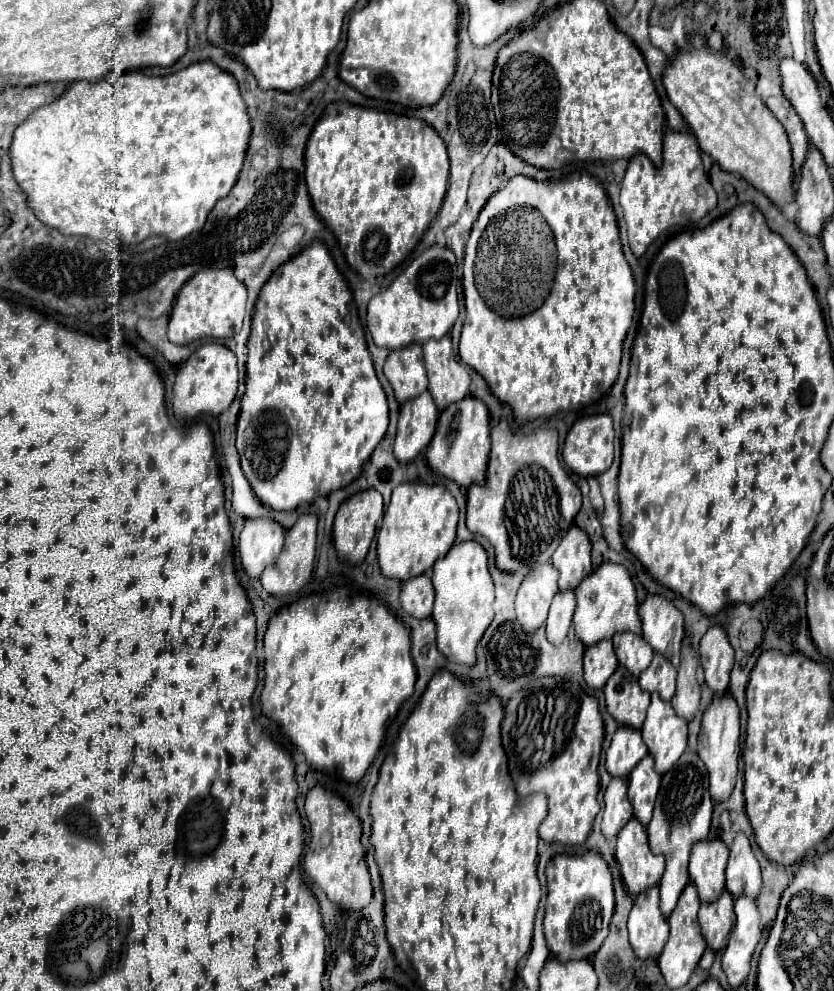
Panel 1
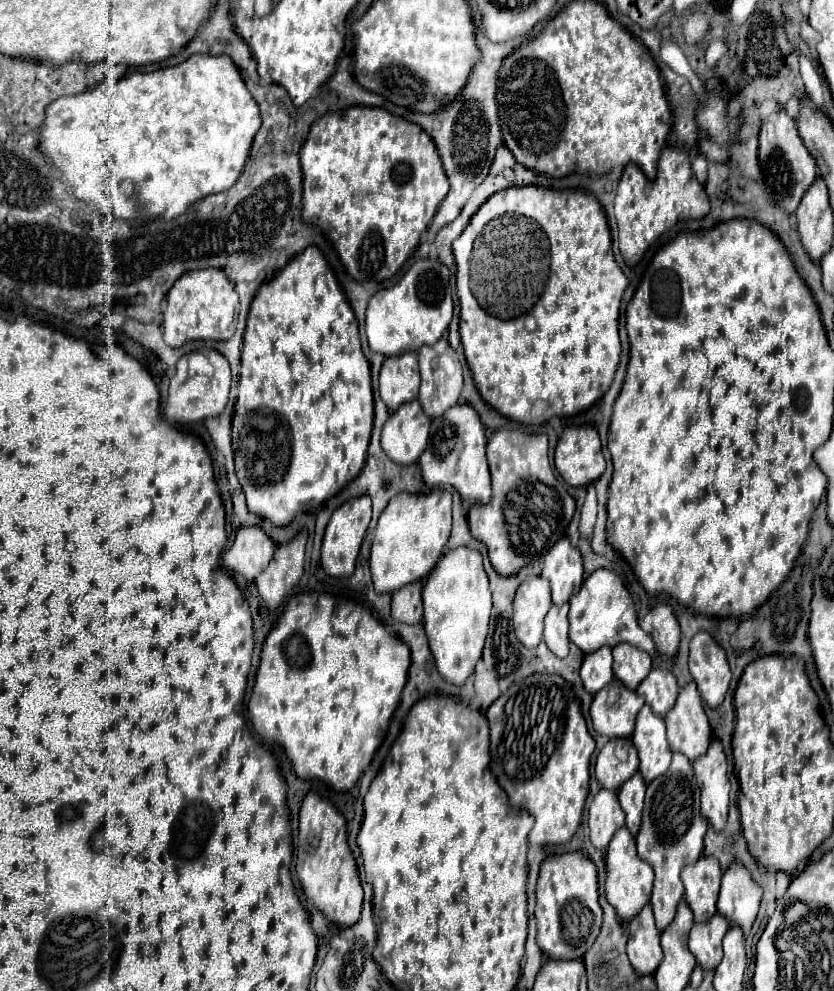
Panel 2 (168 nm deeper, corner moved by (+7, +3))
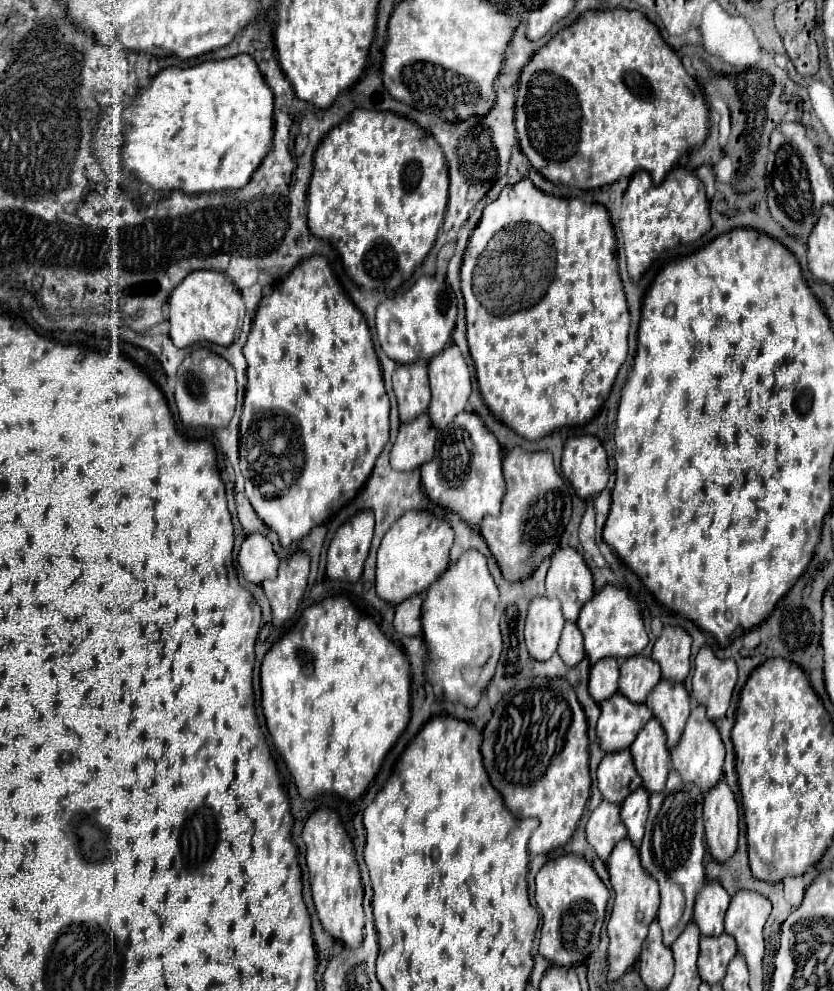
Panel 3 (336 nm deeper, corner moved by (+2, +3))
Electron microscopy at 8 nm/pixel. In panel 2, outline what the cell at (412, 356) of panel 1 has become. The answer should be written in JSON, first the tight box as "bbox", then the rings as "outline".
{"bbox":[379,353,421,411],"outline":[[[405,353],[405,357],[385,359],[379,375],[379,391],[389,411],[395,411],[403,403],[417,399],[419,383],[421,377],[415,353]]]}

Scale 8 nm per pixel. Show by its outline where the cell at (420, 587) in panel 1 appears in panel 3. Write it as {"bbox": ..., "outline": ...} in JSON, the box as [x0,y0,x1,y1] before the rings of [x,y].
{"bbox":[394,597,422,635],"outline":[[[408,597],[396,607],[394,629],[402,635],[420,635],[422,631],[422,597]]]}

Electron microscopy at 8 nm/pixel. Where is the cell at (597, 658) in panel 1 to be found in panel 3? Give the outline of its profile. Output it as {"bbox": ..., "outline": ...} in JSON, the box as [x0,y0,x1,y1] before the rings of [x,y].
{"bbox":[588,657,620,703],"outline":[[[606,657],[592,665],[588,693],[596,703],[606,701],[606,697],[612,697],[618,691],[618,677],[620,677],[618,667],[620,663],[614,657]]]}

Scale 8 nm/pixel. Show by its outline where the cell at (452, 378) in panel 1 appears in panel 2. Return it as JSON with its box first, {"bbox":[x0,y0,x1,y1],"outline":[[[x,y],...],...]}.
{"bbox":[419,339,463,417],"outline":[[[447,339],[437,341],[437,345],[419,349],[419,367],[421,367],[421,391],[419,391],[419,403],[427,417],[441,417],[447,409],[459,403],[459,393],[463,389],[463,373],[461,363],[447,343]]]}

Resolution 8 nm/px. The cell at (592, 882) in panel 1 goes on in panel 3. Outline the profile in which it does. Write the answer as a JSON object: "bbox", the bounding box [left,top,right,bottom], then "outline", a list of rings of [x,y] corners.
{"bbox":[536,855,608,965],"outline":[[[562,855],[548,861],[536,875],[536,909],[542,915],[540,955],[554,965],[580,965],[598,949],[600,929],[608,905],[608,889],[594,867],[578,855]]]}

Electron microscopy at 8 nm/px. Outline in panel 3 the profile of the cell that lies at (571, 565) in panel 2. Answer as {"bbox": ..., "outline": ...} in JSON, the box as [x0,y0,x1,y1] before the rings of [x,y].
{"bbox":[546,547,594,621],"outline":[[[574,547],[554,551],[546,575],[546,595],[560,601],[566,621],[576,621],[580,607],[594,595],[592,573]]]}

